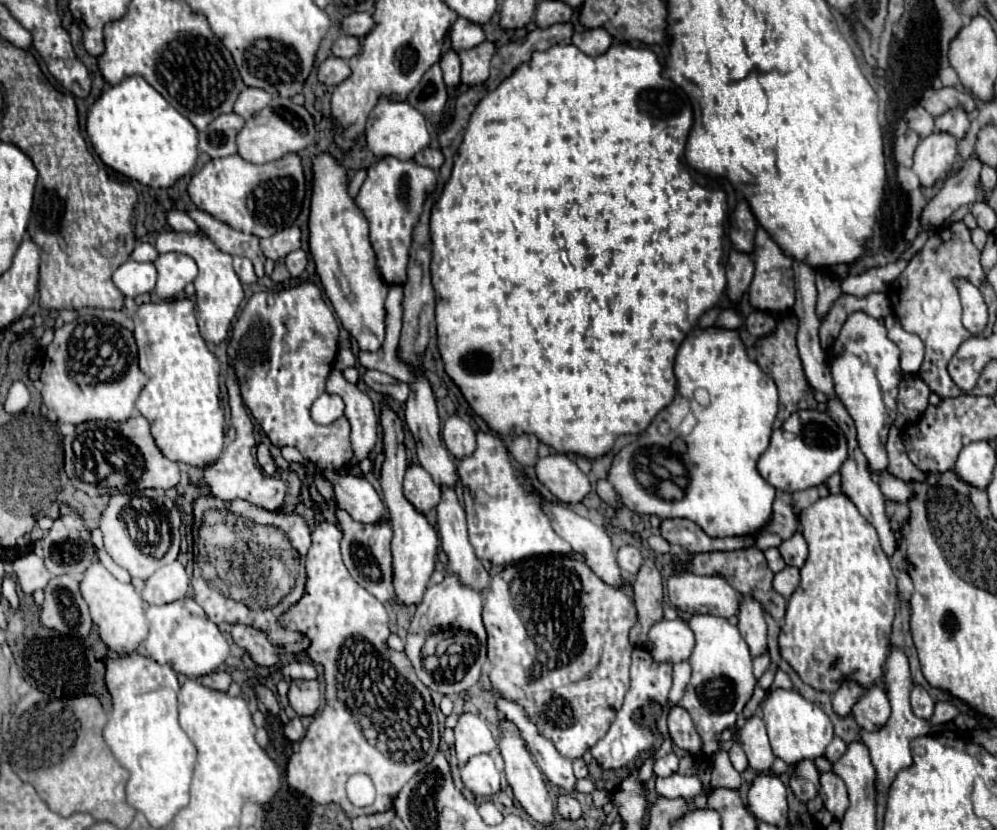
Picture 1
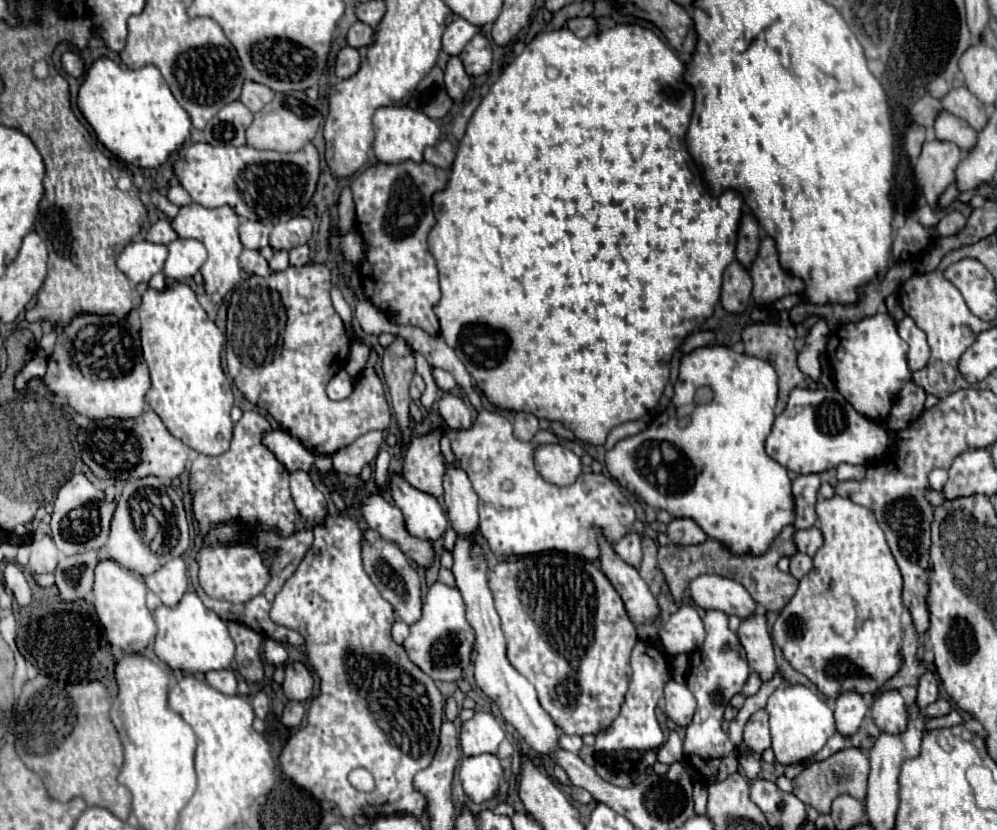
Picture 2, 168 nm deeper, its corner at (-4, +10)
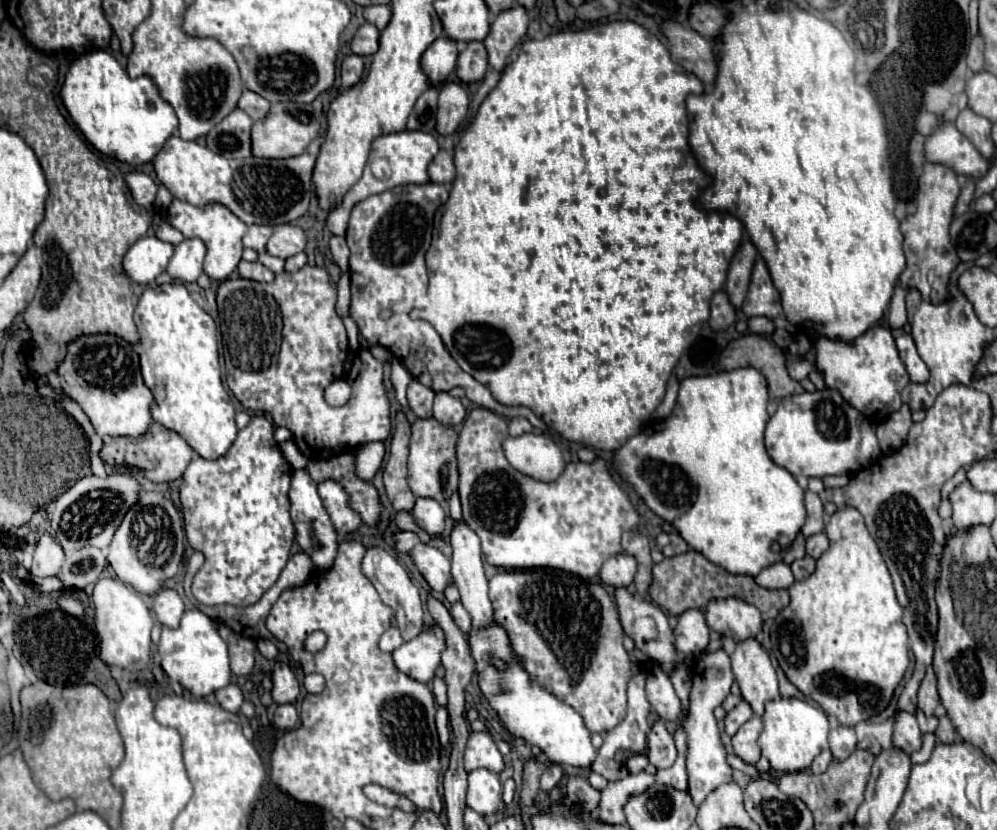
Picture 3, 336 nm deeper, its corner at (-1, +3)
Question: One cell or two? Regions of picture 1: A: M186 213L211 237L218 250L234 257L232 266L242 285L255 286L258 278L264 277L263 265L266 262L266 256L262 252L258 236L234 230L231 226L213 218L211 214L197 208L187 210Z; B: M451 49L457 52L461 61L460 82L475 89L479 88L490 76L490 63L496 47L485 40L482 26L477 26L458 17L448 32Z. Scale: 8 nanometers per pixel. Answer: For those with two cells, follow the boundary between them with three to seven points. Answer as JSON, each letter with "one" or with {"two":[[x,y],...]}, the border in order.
{"A":{"two":[[234,257],[236,255],[246,257],[251,262],[253,271],[258,277]]},"B":{"two":[[485,41],[471,47],[458,53]]}}

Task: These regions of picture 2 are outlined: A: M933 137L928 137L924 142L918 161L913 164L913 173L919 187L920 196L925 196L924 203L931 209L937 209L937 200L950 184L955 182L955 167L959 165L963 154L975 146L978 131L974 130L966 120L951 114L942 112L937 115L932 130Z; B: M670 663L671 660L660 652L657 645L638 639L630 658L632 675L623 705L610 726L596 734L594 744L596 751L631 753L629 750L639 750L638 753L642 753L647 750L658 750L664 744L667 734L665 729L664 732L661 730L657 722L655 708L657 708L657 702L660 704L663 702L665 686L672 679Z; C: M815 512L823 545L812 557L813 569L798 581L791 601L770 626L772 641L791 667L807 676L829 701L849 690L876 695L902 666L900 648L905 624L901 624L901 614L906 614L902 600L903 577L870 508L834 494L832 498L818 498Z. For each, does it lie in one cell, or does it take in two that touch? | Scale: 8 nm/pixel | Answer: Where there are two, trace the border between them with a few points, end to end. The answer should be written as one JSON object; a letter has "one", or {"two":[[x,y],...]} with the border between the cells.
{"A":{"two":[[932,137],[953,141],[963,153]]},"B":"one","C":"one"}

